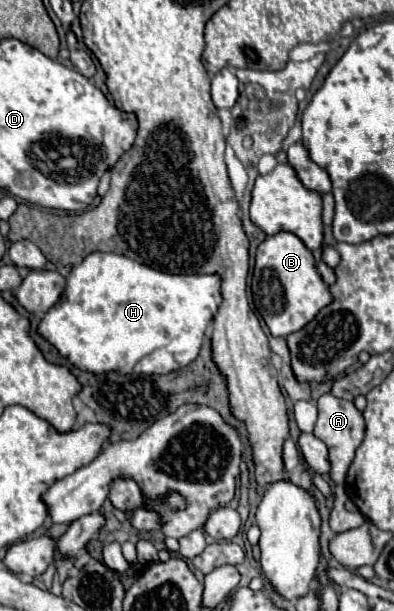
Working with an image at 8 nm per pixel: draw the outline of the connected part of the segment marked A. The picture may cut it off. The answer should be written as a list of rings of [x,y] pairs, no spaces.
[[[328,393],[322,395],[318,399],[318,421],[314,425],[314,435],[318,439],[322,439],[330,451],[330,463],[332,463],[332,471],[330,477],[332,481],[336,481],[338,485],[344,483],[346,471],[350,467],[350,463],[354,461],[354,453],[358,449],[358,445],[364,439],[364,419],[362,413],[354,407],[352,401],[342,401],[336,397],[330,397]]]

